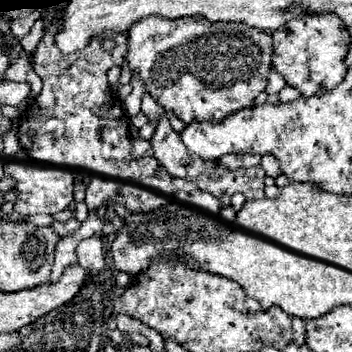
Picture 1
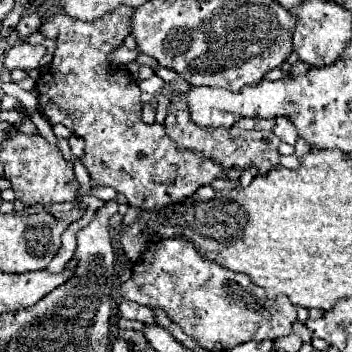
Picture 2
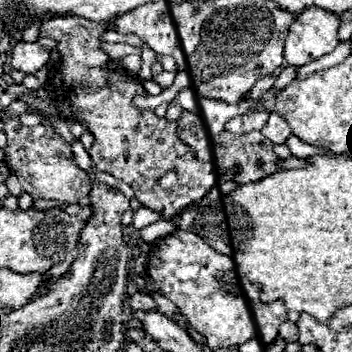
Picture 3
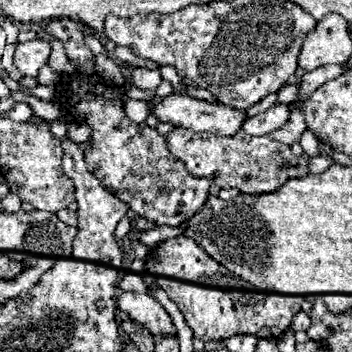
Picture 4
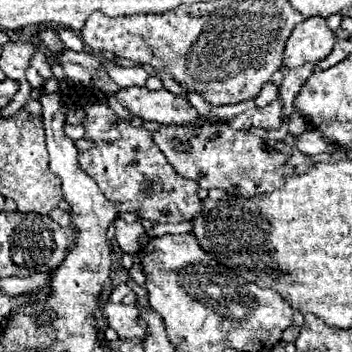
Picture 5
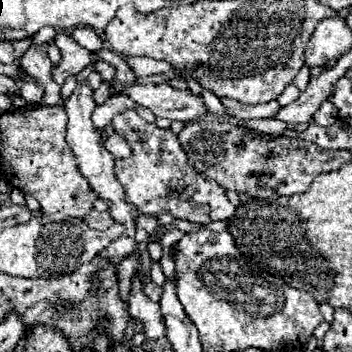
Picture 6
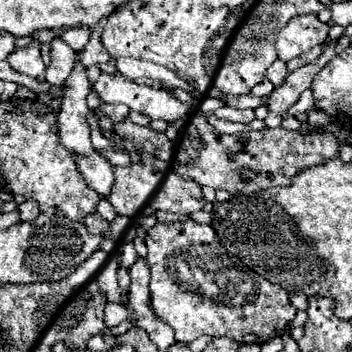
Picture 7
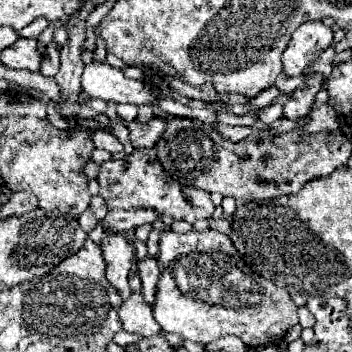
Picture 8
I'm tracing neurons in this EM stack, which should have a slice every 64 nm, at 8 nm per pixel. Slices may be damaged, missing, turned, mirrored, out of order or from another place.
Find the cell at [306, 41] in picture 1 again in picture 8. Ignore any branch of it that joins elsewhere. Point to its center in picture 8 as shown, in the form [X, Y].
[312, 39]

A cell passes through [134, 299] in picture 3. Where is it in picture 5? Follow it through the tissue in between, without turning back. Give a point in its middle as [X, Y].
[123, 295]

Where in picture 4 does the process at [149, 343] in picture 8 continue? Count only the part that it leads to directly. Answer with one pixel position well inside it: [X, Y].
[141, 336]

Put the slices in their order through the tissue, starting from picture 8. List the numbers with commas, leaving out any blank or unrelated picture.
8, 7, 6, 5, 4, 3, 2, 1

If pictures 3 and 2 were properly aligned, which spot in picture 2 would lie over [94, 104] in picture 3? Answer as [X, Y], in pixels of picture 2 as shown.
[85, 107]

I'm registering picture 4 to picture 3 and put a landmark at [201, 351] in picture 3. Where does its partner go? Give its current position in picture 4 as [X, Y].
[190, 342]

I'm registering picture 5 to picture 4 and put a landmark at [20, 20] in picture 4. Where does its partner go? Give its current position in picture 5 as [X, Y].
[5, 24]

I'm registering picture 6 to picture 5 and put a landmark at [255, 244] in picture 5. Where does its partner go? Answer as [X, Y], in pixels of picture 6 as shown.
[282, 242]

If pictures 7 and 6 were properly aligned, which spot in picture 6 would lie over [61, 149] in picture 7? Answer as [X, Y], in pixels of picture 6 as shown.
[71, 149]

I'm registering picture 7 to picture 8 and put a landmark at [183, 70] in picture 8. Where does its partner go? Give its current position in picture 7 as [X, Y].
[194, 77]

